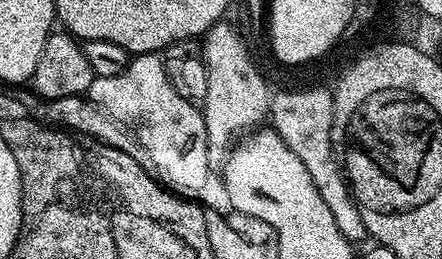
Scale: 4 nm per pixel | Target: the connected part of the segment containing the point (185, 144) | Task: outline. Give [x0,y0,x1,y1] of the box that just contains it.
[86,53,214,198]

